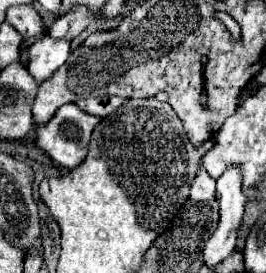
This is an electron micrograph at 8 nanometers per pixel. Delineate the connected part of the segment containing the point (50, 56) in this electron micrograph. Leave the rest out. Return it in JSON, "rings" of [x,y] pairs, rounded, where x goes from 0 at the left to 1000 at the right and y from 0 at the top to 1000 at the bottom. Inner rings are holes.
{"rings":[[[184,128],[109,172],[109,267],[132,297],[177,297],[259,209],[267,150],[207,150]]]}

